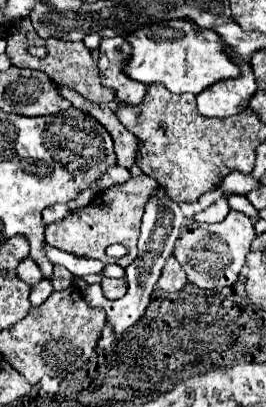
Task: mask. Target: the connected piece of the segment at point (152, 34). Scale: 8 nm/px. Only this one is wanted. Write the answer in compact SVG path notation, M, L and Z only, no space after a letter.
M168 21L162 25L148 25L144 29L138 29L136 33L130 33L126 37L126 41L132 45L132 53L130 57L124 61L122 71L144 85L152 85L152 83L162 83L168 91L172 93L194 93L198 95L200 91L204 91L206 87L210 87L212 83L220 81L220 79L228 79L228 77L238 77L240 69L230 61L230 57L226 55L226 45L220 43L220 37L214 31L202 31L198 25L194 25L192 21Z

